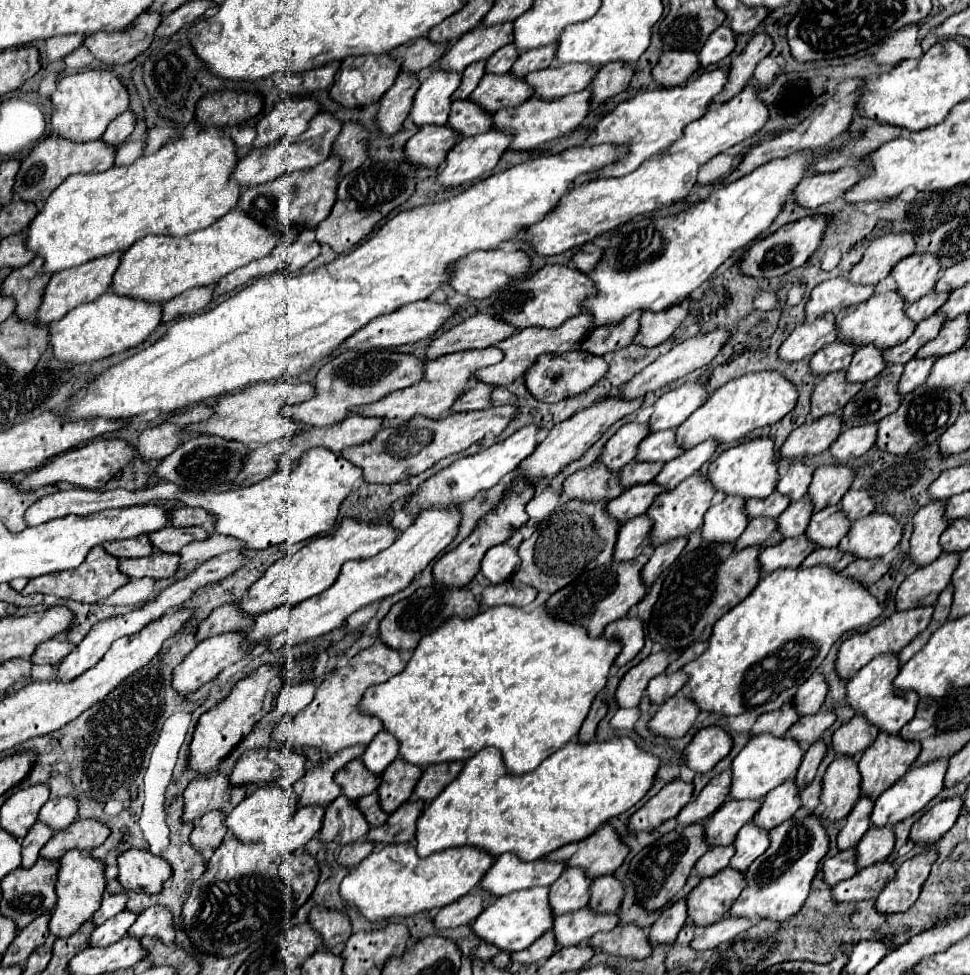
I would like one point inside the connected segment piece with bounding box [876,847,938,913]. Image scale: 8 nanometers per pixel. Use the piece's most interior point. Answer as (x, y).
(903, 890)

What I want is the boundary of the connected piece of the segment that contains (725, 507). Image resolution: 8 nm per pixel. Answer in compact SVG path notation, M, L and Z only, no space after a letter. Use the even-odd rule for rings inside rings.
M728 495L722 503L712 505L704 515L702 537L704 541L736 541L748 525L746 499L738 495Z

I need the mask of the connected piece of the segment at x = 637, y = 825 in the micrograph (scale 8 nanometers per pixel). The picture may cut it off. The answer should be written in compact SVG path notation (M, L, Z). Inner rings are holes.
M674 779L630 817L630 831L632 833L640 833L644 829L654 831L666 819L676 817L680 809L690 801L692 791L694 791L692 783Z

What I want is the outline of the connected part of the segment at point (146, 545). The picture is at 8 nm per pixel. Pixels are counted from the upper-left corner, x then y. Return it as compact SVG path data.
M138 535L134 539L120 539L120 541L114 541L114 543L104 543L102 547L118 559L144 557L144 555L154 553L154 547L152 547L148 535Z

